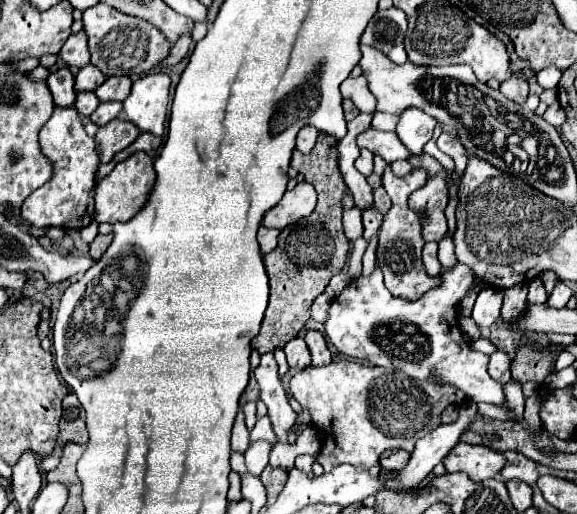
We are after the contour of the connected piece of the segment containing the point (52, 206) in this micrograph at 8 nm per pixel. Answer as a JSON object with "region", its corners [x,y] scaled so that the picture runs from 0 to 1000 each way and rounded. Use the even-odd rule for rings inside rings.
{"region":[[[97,208],[83,239],[66,263],[69,294],[90,321],[90,344],[66,372],[52,375],[35,403],[38,426],[52,430],[62,446],[69,442],[104,442],[104,446],[142,446],[163,430],[163,364],[173,309],[166,298],[166,278],[149,263],[142,232],[125,212]]]}

